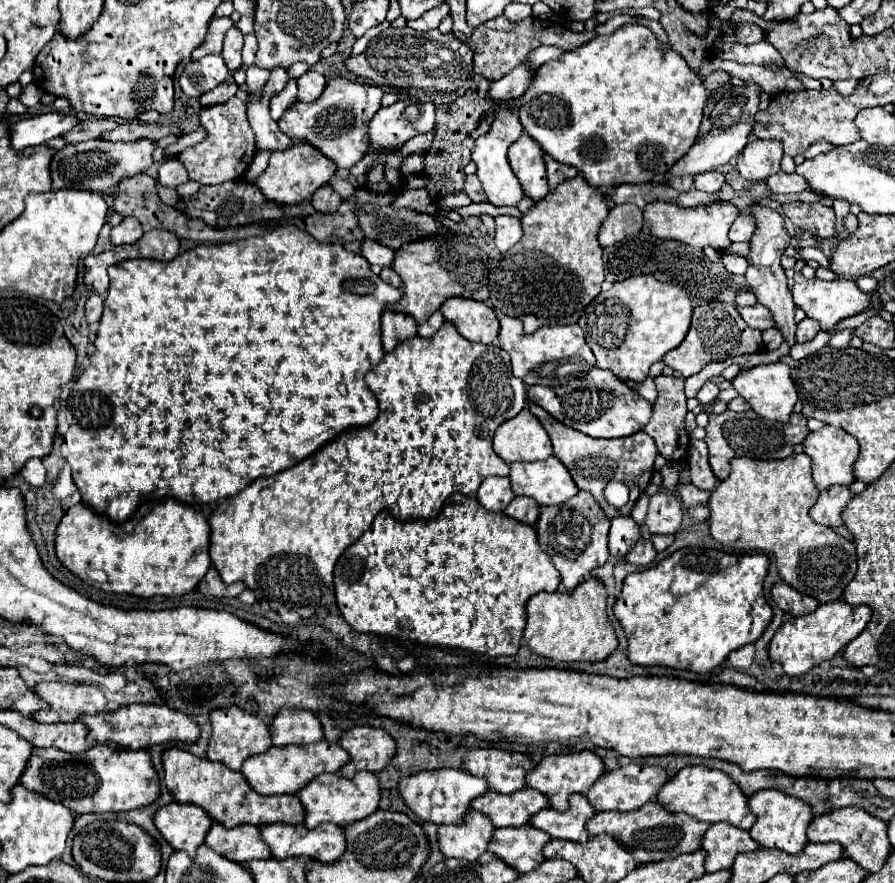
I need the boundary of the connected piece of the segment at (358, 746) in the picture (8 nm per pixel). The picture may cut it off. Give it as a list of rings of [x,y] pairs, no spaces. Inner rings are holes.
[[[355,726],[343,734],[339,744],[349,750],[351,762],[341,768],[343,778],[353,778],[353,774],[367,770],[377,774],[377,770],[385,770],[395,754],[395,742],[381,728],[371,726]]]

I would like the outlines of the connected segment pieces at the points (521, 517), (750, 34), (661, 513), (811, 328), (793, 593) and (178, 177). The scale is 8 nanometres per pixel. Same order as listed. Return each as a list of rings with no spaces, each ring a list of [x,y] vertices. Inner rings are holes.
[[[517,496],[507,508],[505,508],[505,514],[519,520],[519,522],[525,522],[529,526],[535,526],[537,524],[537,518],[539,518],[539,504],[533,500],[533,498],[525,498],[525,496]]]
[[[739,24],[735,28],[735,38],[741,44],[755,44],[763,40],[763,30],[755,24]]]
[[[657,492],[651,496],[647,528],[651,534],[675,534],[681,526],[681,500],[669,492]]]
[[[805,318],[803,322],[799,322],[799,324],[797,324],[795,342],[797,342],[797,344],[809,342],[809,340],[813,340],[813,338],[815,338],[815,334],[817,334],[817,332],[819,332],[819,326],[817,326],[817,322],[813,322],[813,320]]]
[[[779,580],[773,588],[771,588],[771,596],[773,600],[777,602],[777,606],[791,614],[791,616],[803,616],[803,614],[809,614],[813,612],[819,602],[807,594],[801,594],[797,590],[793,590],[789,584],[785,584],[783,580]]]
[[[167,158],[161,164],[161,184],[177,188],[179,184],[185,184],[189,180],[185,166],[177,158]]]

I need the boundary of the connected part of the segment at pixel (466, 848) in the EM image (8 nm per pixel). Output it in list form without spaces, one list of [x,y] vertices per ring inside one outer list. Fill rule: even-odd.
[[[469,810],[465,824],[461,826],[439,826],[439,850],[447,858],[463,858],[477,862],[493,838],[495,826],[487,814]]]

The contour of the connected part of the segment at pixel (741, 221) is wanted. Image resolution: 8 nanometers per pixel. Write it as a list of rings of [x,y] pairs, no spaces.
[[[739,214],[729,230],[729,240],[731,242],[749,242],[751,236],[755,232],[755,224],[753,220],[749,220],[747,214]]]

